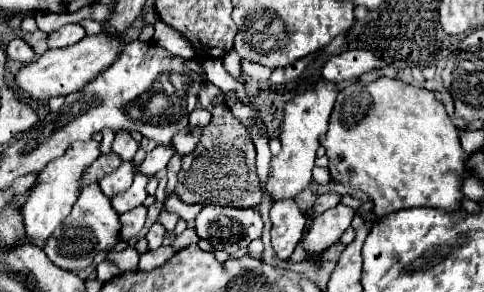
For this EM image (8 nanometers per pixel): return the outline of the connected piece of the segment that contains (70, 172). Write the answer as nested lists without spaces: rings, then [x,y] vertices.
[[[94,140],[88,142],[74,142],[62,158],[52,160],[40,174],[38,182],[32,188],[32,194],[28,196],[28,202],[24,204],[22,216],[24,216],[24,226],[28,232],[28,238],[36,244],[44,244],[50,234],[62,224],[62,220],[70,214],[74,202],[78,200],[80,194],[80,180],[88,166],[100,156],[100,144]]]

